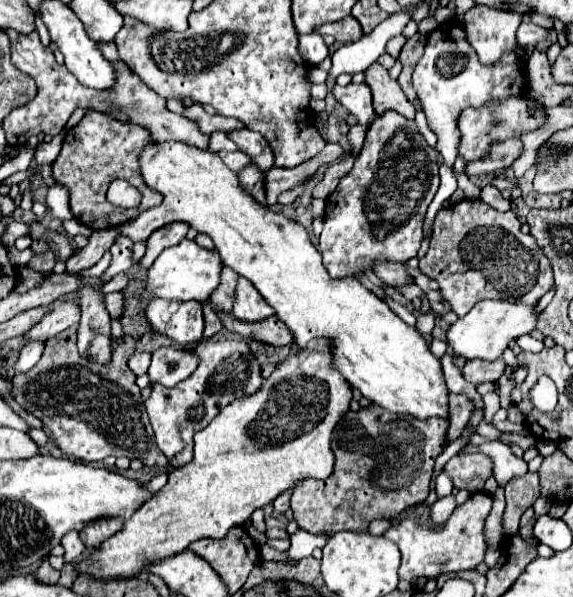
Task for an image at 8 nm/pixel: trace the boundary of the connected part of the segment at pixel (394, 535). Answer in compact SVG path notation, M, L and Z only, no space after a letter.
M476 492L468 498L468 502L464 506L458 506L452 516L440 524L440 526L434 526L432 520L430 520L430 512L428 512L428 506L416 506L408 516L394 516L392 518L392 526L384 532L384 536L392 542L398 544L400 552L402 552L402 564L400 564L400 578L402 580L414 580L418 576L426 576L426 578L436 578L440 574L446 574L446 572L460 572L460 570L474 570L482 560L484 560L484 554L486 554L486 540L484 540L484 520L486 516L490 514L492 510L492 496L486 494L486 492Z

